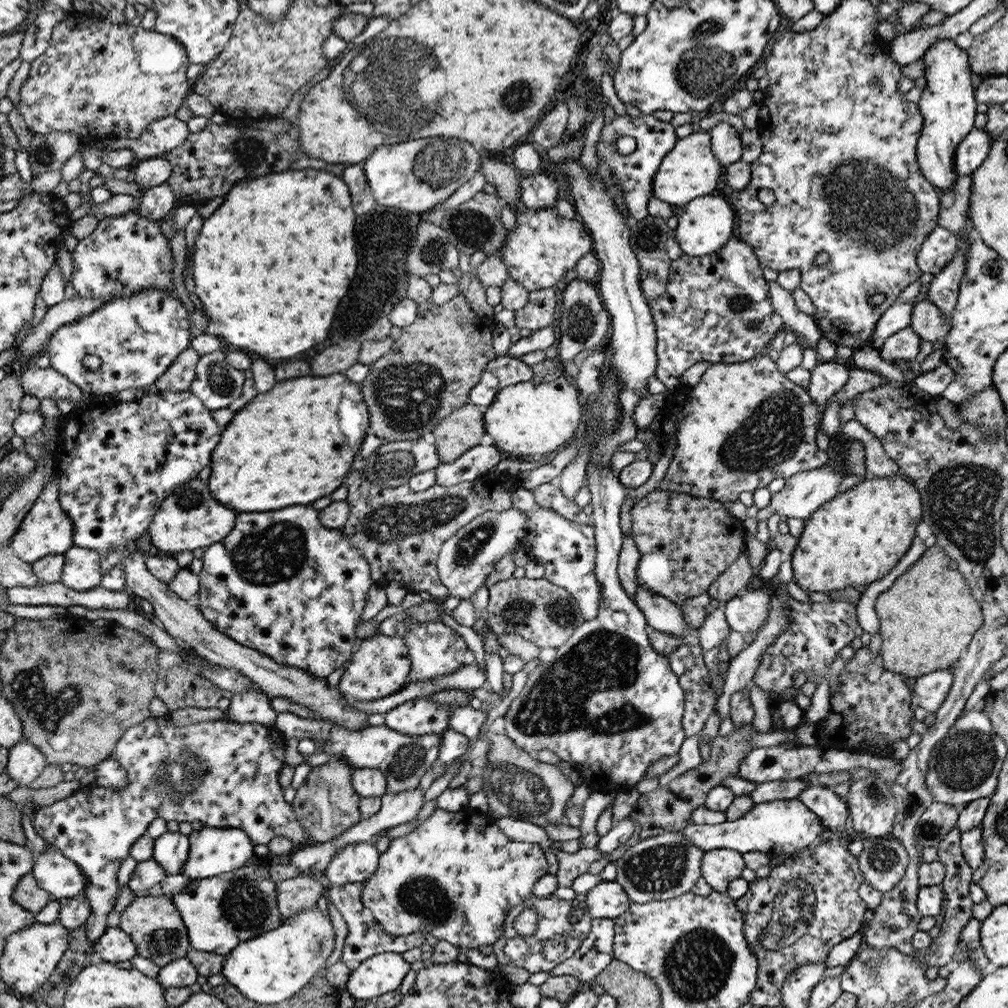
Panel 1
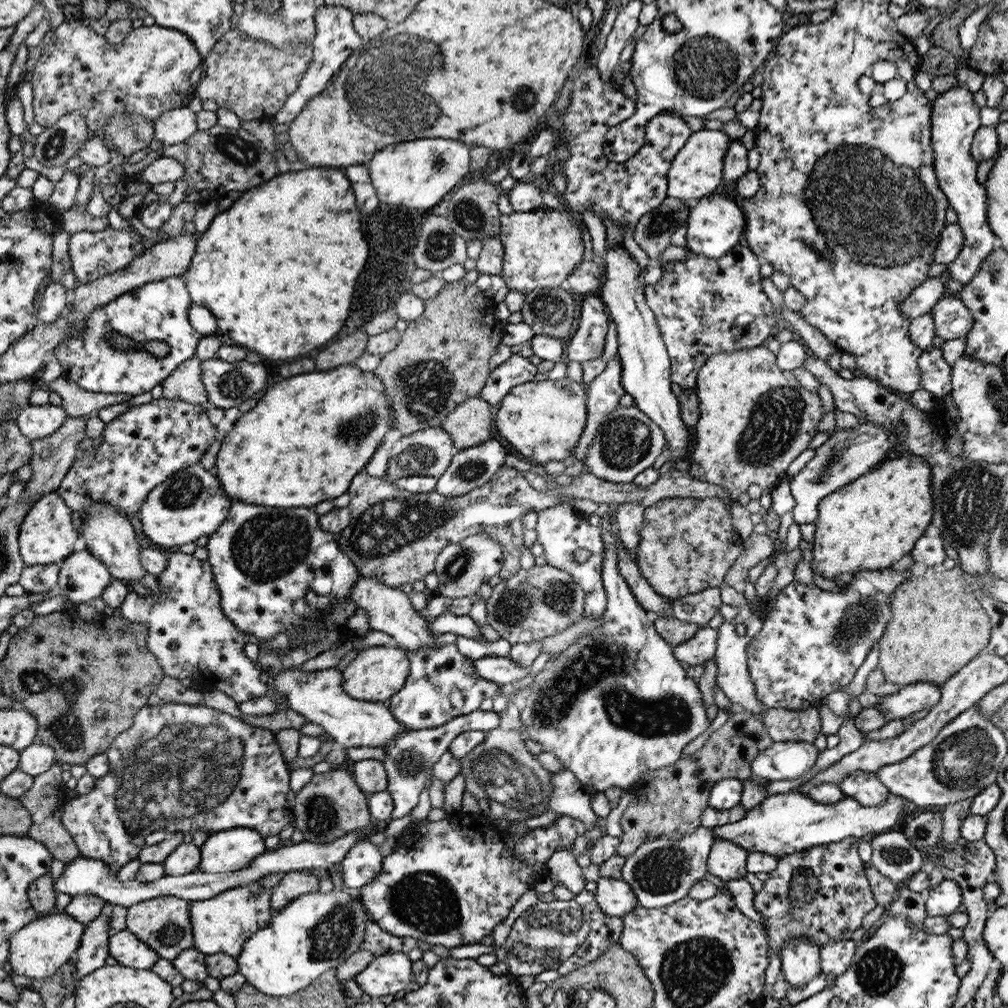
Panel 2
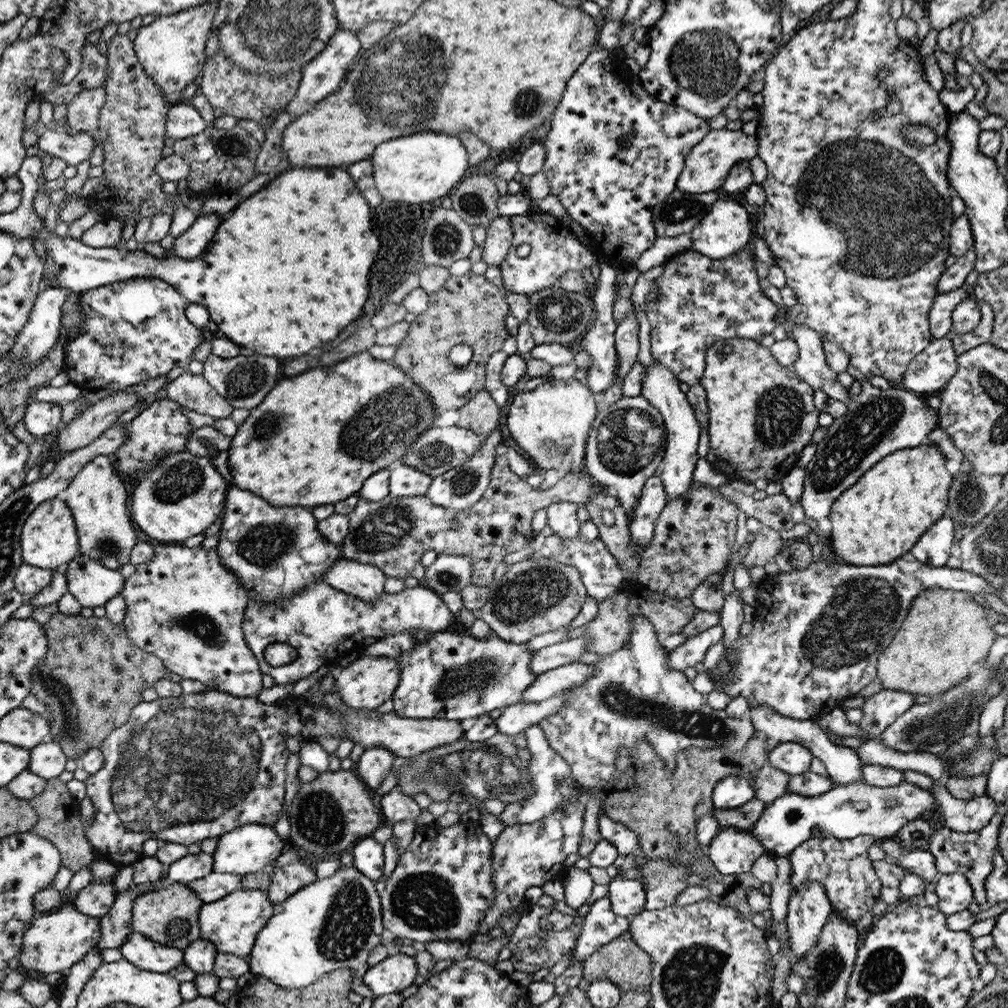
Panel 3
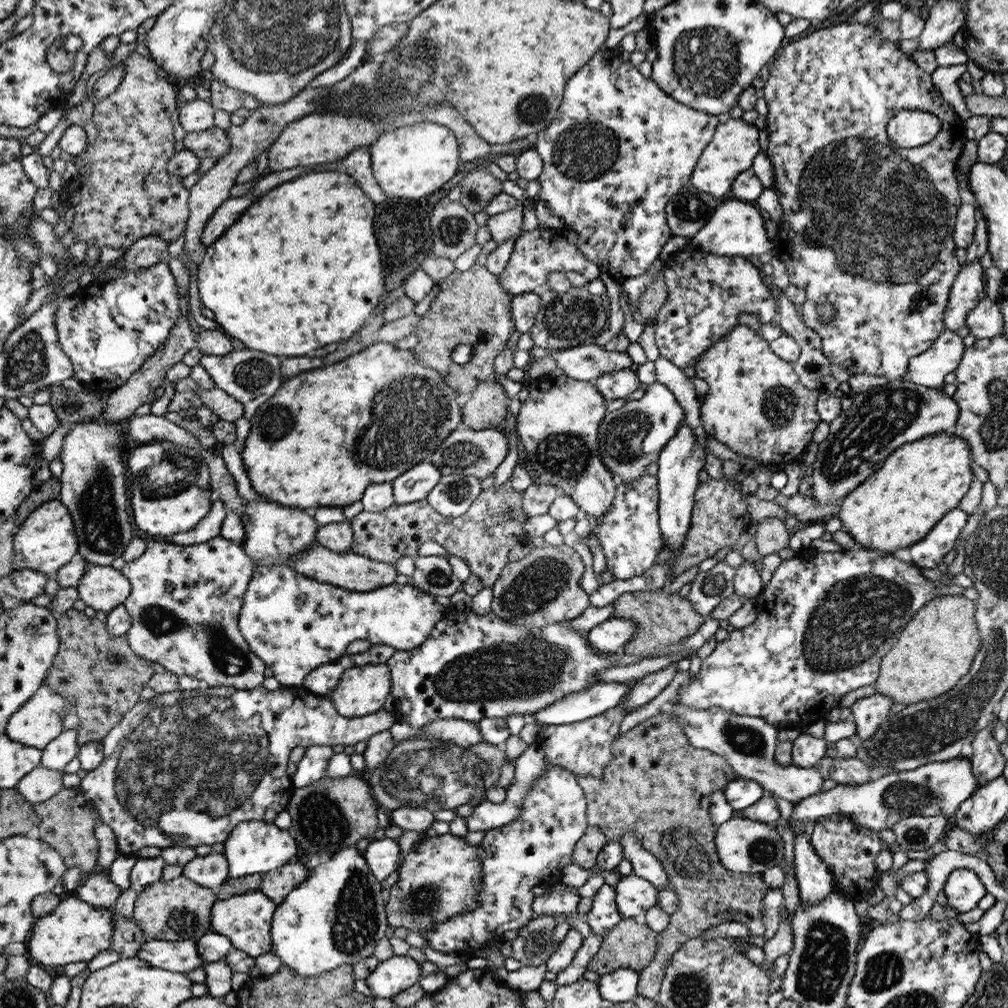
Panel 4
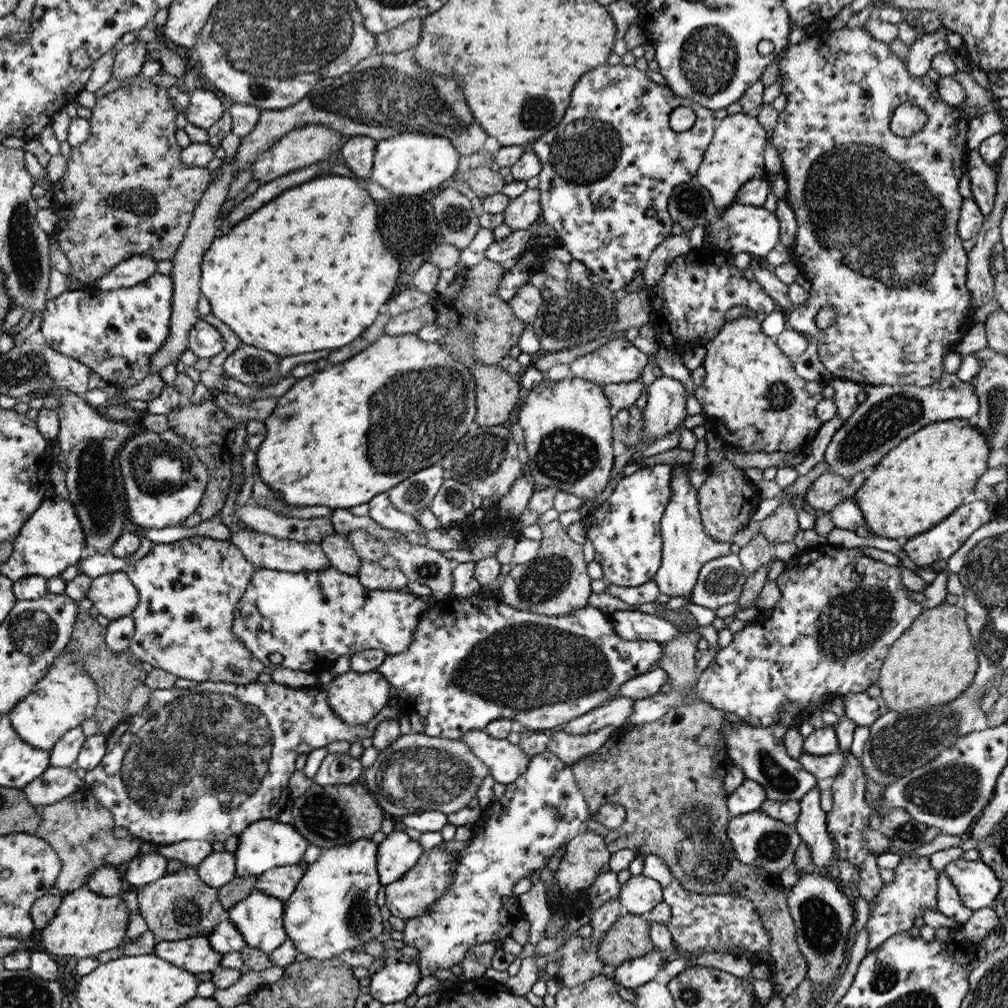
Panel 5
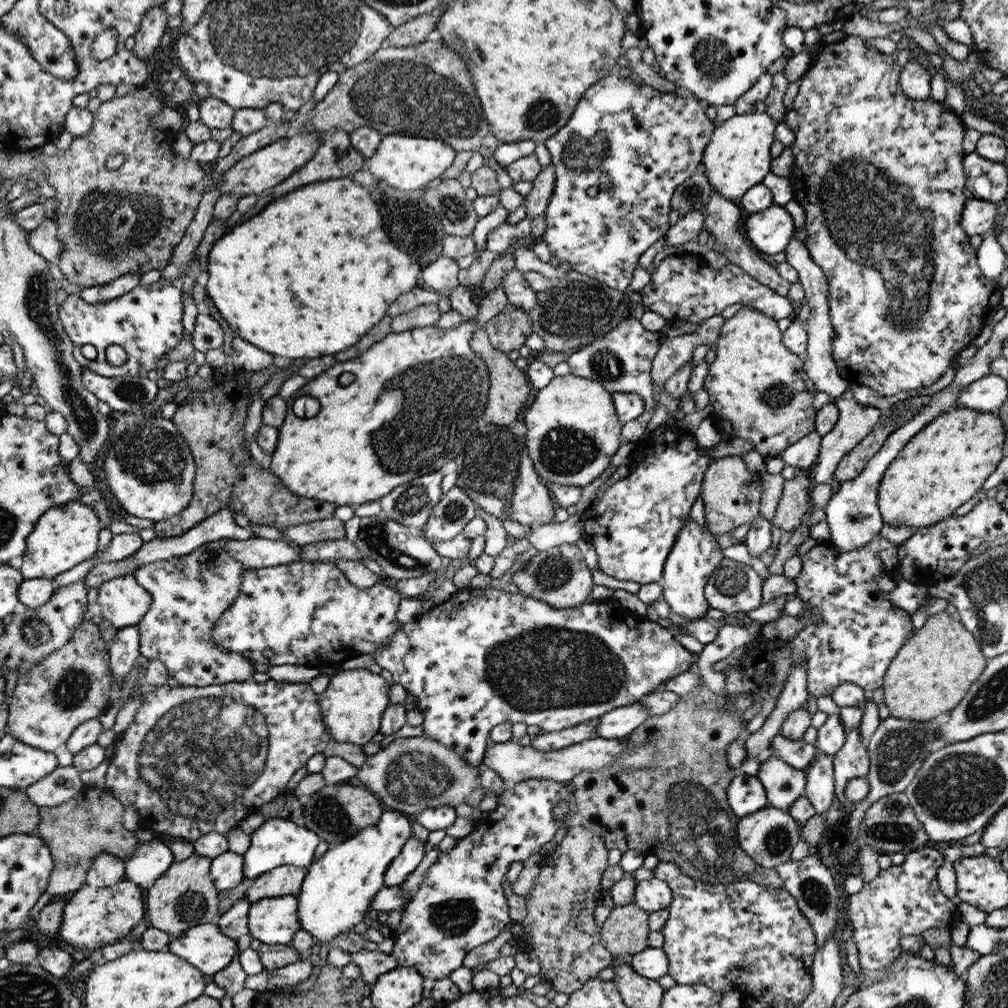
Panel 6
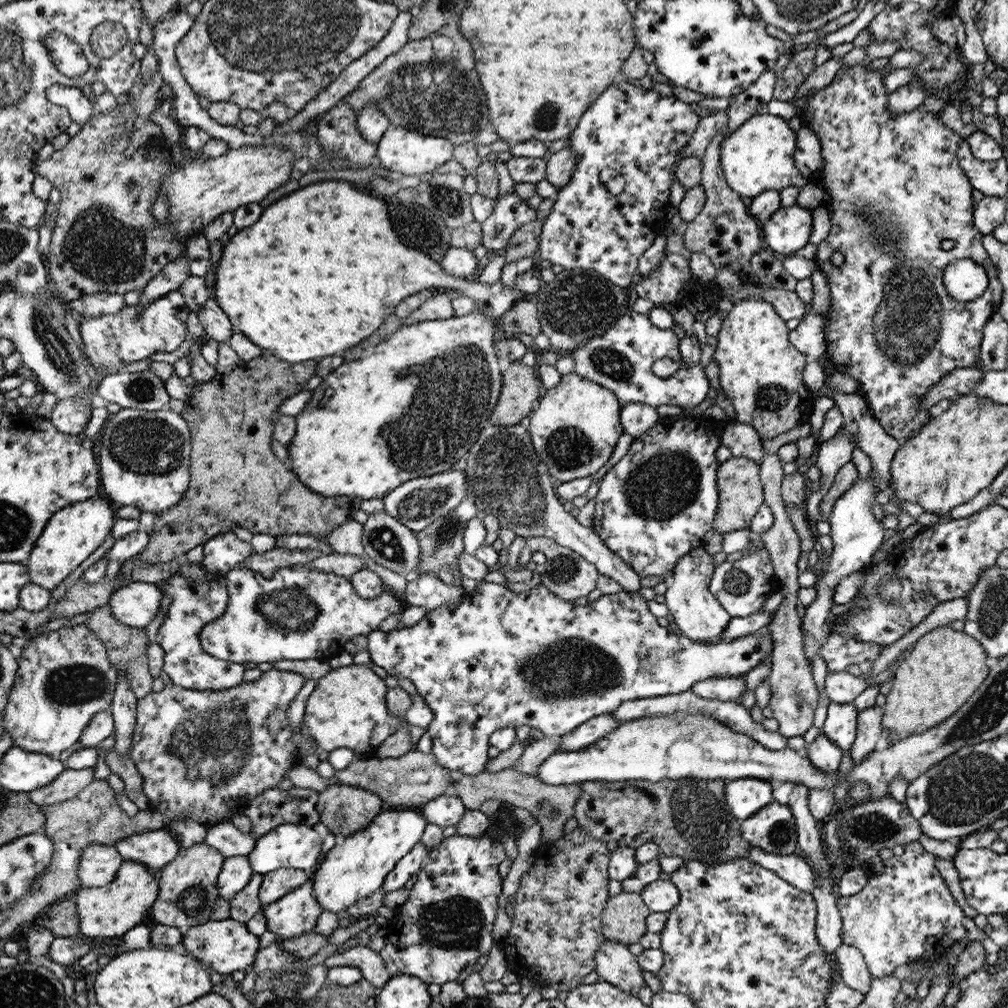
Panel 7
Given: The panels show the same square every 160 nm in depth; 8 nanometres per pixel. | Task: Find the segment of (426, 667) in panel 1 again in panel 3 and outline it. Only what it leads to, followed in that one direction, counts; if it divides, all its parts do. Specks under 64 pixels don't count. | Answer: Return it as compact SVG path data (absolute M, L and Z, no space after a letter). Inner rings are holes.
M340 554L333 567L325 572L323 581L352 596L376 602L384 591L387 576L377 567L348 560Z

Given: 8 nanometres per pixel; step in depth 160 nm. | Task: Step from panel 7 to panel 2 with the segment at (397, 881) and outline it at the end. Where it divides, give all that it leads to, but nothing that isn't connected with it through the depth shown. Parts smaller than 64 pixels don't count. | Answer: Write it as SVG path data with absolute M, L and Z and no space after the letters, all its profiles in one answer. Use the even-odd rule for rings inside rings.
M368 839L358 841L342 859L343 884L347 888L360 890L379 877L382 864L383 856L379 846L374 846Z

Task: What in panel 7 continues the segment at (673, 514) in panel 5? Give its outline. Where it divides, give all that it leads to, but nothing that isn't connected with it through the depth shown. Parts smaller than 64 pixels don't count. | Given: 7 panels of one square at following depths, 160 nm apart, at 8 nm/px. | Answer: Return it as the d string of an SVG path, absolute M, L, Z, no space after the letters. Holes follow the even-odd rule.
M703 546L695 548L679 558L668 581L667 592L664 594L665 604L677 624L677 632L695 643L714 644L722 641L721 632L731 619L717 597L709 591L714 569L714 556L708 554Z

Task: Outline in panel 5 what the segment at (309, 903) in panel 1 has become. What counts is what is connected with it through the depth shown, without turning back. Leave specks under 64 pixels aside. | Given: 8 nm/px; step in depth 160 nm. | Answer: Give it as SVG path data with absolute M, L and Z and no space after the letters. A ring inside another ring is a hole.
M304 866L275 867L257 878L256 892L279 897L286 902L294 894L304 877Z

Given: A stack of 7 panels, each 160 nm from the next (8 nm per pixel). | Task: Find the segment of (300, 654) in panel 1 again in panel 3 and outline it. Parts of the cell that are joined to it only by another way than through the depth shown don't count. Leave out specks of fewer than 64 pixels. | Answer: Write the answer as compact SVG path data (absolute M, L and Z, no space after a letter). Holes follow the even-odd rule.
M229 486L227 502L223 508L222 528L218 533L215 547L220 559L231 572L239 577L239 582L247 589L247 598L261 602L275 602L280 598L290 598L303 591L309 584L322 581L325 572L333 567L340 557L340 547L332 544L319 532L318 519L312 508L270 506L260 496L246 492L238 487Z

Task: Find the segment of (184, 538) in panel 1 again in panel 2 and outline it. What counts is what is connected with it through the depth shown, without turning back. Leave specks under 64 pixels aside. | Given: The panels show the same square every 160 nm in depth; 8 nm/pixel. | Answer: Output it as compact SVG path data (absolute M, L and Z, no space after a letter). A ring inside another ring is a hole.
M200 463L183 468L159 484L140 507L140 522L144 534L154 544L172 548L196 542L203 536L215 535L230 514L230 498L223 491L218 476L206 471Z

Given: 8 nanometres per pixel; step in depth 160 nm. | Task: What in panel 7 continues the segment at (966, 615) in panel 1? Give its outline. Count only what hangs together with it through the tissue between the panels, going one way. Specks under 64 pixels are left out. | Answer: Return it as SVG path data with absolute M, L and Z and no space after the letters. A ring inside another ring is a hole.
M950 625L933 628L921 636L912 646L910 654L901 662L893 676L892 688L886 695L886 702L882 717L882 732L890 736L905 736L915 734L918 726L934 728L944 720L950 718L975 692L988 676L989 668L986 665L986 651L973 636L964 631L956 631Z

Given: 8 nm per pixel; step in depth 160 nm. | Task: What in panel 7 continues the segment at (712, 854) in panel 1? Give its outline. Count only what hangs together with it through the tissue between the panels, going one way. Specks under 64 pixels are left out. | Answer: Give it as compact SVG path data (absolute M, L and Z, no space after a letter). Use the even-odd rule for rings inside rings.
M773 801L750 819L737 824L746 845L756 846L778 856L798 852L798 831L794 816L782 804Z

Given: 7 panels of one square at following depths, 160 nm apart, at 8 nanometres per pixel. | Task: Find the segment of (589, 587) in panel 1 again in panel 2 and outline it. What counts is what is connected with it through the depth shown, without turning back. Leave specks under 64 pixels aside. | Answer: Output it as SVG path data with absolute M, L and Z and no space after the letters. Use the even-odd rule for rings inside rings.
M572 503L556 504L537 512L537 541L544 548L543 557L550 564L567 572L582 587L585 594L584 610L588 618L599 618L607 607L606 593L601 579L603 542L599 527L591 526L587 518L578 513Z

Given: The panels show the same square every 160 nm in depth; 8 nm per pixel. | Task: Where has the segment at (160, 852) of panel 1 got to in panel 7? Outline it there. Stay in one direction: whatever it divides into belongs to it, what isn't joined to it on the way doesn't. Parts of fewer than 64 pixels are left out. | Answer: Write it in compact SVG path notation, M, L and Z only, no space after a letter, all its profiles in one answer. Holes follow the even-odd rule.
M247 856L227 857L223 872L219 876L220 895L227 899L234 899L248 883L251 883L255 870Z

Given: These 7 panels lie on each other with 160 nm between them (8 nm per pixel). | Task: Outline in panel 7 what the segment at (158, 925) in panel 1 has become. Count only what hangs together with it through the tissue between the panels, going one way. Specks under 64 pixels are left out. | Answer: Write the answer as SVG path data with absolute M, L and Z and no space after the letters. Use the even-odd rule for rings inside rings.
M205 842L180 850L177 857L158 874L160 890L152 907L152 924L173 926L185 934L190 927L207 923L220 897L218 882L225 860L226 856L218 848Z

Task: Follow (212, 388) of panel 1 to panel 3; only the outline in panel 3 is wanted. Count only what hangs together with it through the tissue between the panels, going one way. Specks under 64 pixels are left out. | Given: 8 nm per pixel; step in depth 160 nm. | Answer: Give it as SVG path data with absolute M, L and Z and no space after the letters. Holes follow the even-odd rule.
M210 353L203 362L203 372L207 382L215 392L223 397L234 408L246 408L251 411L256 408L280 381L278 368L280 363L276 358L270 358L258 353L251 356L236 355L232 358L222 358Z

